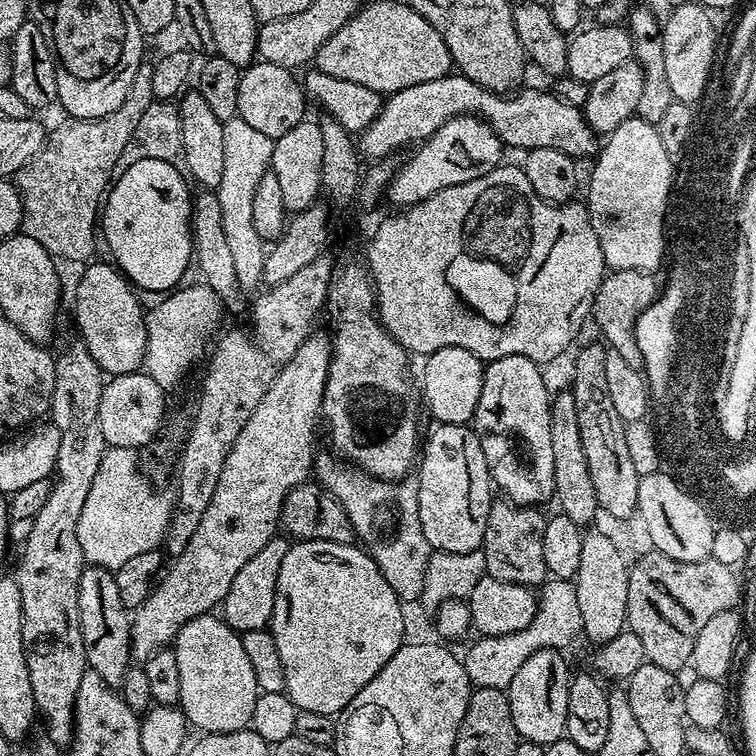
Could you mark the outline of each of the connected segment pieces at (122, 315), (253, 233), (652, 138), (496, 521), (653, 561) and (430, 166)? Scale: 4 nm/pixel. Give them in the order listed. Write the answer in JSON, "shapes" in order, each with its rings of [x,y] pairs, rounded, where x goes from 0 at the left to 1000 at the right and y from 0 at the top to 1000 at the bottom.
{"shapes":[[[[122,347],[101,376],[101,434],[119,474],[144,499],[187,491],[193,468],[192,409],[185,409],[187,393],[157,354],[143,347]]],[[[319,156],[296,160],[294,200],[299,204],[294,213],[294,241],[284,257],[294,272],[294,304],[299,304],[299,320],[310,340],[312,373],[323,384],[343,382],[349,368],[352,323],[341,304],[336,304],[336,251],[356,221],[361,189],[360,183],[336,172]]],[[[845,156],[819,164],[803,185],[804,190],[802,188],[787,208],[788,218],[783,222],[783,239],[778,243],[775,261],[778,282],[783,286],[783,298],[794,316],[800,351],[810,357],[866,361],[866,354],[881,344],[881,300],[870,291],[870,278],[885,269],[878,262],[878,254],[889,257],[889,250],[881,249],[881,242],[892,235],[890,208],[884,206],[881,193],[876,193],[872,168]]],[[[665,659],[657,660],[652,665],[638,721],[644,761],[692,778],[708,779],[720,772],[726,761],[717,733],[722,683],[714,677],[718,676],[704,669],[679,669]]],[[[858,726],[841,746],[835,747],[831,759],[831,823],[829,829],[849,844],[856,877],[869,878],[893,889],[903,878],[911,877],[918,860],[918,844],[923,833],[934,828],[934,821],[955,807],[974,804],[981,794],[981,767],[974,763],[968,749],[950,742],[943,735],[921,743],[902,743],[878,735],[868,726]]],[[[631,151],[602,153],[585,161],[585,167],[579,167],[579,172],[574,172],[574,177],[560,187],[554,196],[545,213],[530,228],[528,225],[522,229],[512,251],[512,263],[529,270],[524,272],[550,270],[552,266],[562,265],[565,259],[590,246],[622,241],[632,235],[636,228],[657,221],[664,212],[661,180],[646,160]]]]}

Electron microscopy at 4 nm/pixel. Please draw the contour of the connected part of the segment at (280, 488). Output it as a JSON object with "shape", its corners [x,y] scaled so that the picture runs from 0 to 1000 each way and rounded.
{"shape":[[[409,442],[401,452],[394,458],[394,463],[389,463],[389,474],[384,474],[384,479],[378,479],[378,484],[370,488],[370,492],[362,500],[362,505],[357,511],[357,516],[352,516],[352,521],[347,526],[347,532],[341,532],[341,538],[336,542],[336,548],[331,548],[331,554],[325,558],[325,563],[320,563],[320,570],[315,574],[310,590],[304,590],[304,601],[299,601],[299,616],[294,616],[294,627],[288,632],[288,643],[283,643],[283,659],[278,659],[278,669],[272,669],[272,677],[267,680],[267,685],[262,690],[262,701],[257,701],[257,712],[251,712],[251,717],[246,717],[246,728],[241,728],[229,741],[228,747],[221,747],[220,755],[205,769],[204,776],[196,784],[190,798],[183,800],[173,811],[173,872],[180,876],[193,876],[200,868],[205,868],[208,862],[216,862],[231,848],[233,840],[241,833],[241,828],[246,828],[246,823],[251,823],[263,815],[274,815],[282,808],[284,802],[295,800],[299,786],[304,780],[304,770],[310,770],[310,763],[315,761],[315,754],[320,754],[320,749],[325,749],[325,743],[331,743],[331,738],[336,738],[336,733],[341,733],[341,728],[347,728],[352,722],[352,717],[357,717],[368,704],[370,692],[370,671],[376,663],[376,656],[390,640],[401,640],[409,634],[410,618],[414,610],[413,598],[413,563],[418,558],[426,545],[429,532],[429,511],[434,504],[434,485],[439,478],[439,450],[435,446],[418,444],[419,442]]]}

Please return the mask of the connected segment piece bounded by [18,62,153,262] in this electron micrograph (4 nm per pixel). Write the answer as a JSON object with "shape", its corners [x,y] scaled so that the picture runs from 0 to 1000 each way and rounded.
{"shape":[[[200,83],[185,86],[169,128],[156,146],[151,146],[151,151],[123,159],[90,156],[70,175],[67,171],[48,210],[26,224],[24,253],[30,311],[45,315],[71,341],[116,347],[128,337],[130,276],[143,251],[146,230],[156,209],[161,209],[161,198],[167,198],[167,188],[172,188],[177,167],[183,167],[183,156],[188,156],[197,140],[201,91]]]}

